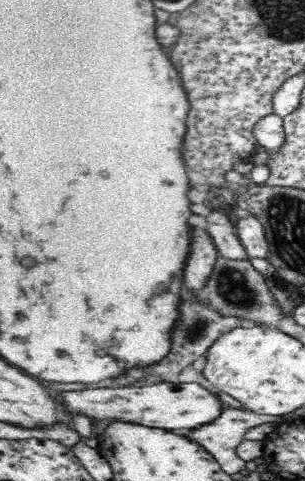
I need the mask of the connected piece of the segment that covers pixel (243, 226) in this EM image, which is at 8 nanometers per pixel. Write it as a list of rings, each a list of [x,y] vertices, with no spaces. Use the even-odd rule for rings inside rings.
[[[247,215],[236,224],[237,236],[249,258],[268,258],[268,242],[263,225],[253,216]]]

